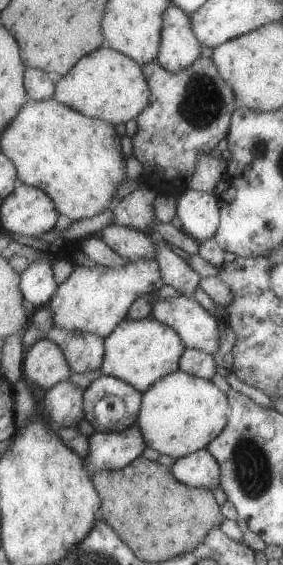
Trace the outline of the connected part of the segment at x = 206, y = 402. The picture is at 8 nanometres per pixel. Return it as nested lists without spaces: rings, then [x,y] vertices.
[[[179,369],[144,393],[137,425],[151,448],[177,460],[208,447],[213,438],[223,432],[225,422],[228,422],[225,418],[225,410],[229,408],[227,401],[228,398],[213,386],[211,379]]]

